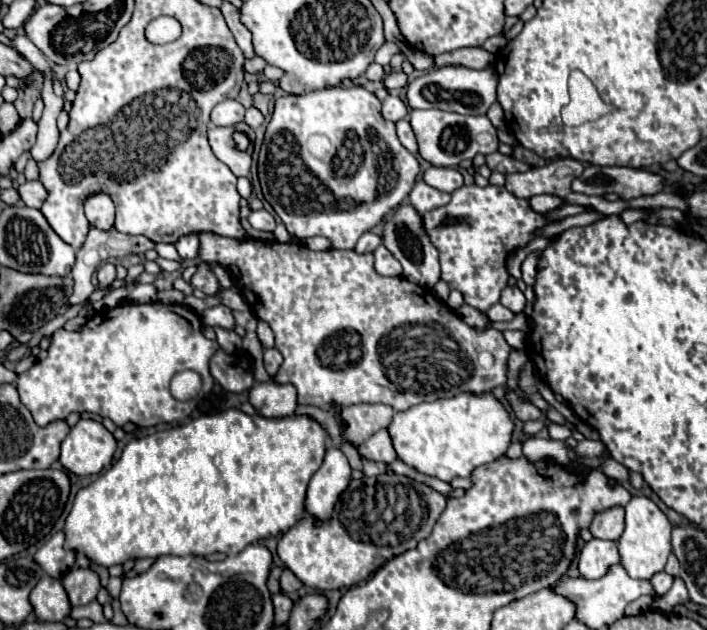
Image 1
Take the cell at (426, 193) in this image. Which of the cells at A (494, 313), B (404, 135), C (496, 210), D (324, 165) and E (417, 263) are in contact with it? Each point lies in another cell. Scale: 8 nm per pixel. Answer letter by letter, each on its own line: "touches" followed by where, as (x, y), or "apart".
A: apart
B: apart
C: touches (439, 206)
D: touches (411, 190)
E: touches (414, 207)

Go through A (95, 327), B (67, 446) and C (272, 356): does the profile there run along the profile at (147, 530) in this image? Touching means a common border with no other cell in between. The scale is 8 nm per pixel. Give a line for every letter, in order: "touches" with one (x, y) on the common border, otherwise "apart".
A: touches (181, 422)
B: touches (102, 471)
C: apart

